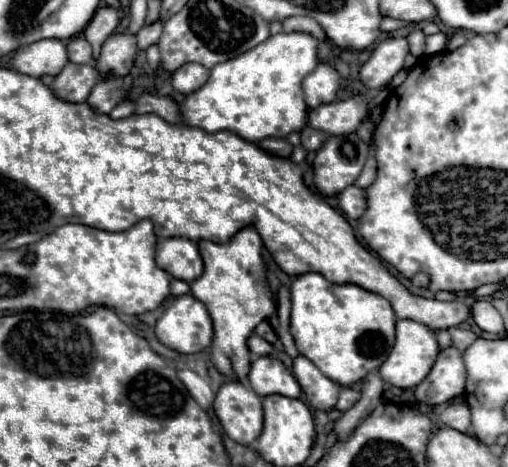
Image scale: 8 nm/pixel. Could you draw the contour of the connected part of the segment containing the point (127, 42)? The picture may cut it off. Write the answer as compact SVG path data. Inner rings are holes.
M112 34L102 46L102 54L96 60L96 70L104 76L112 70L116 76L126 76L134 66L134 56L138 52L134 34Z

